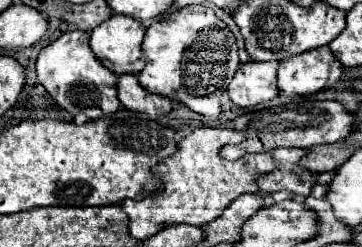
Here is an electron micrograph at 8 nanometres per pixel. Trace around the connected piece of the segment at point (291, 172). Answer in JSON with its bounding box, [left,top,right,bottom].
[258,148,316,198]

